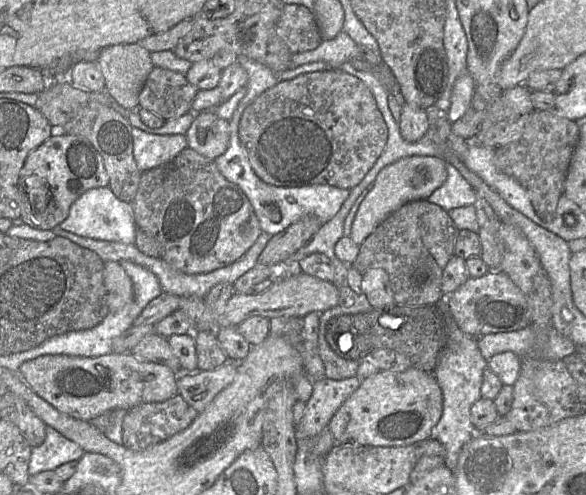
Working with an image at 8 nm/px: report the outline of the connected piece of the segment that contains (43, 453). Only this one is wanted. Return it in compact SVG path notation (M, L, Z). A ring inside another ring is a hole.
M46 425L44 442L31 448L28 473L34 476L42 471L54 471L67 462L78 461L84 450L75 442L64 437L51 426Z

